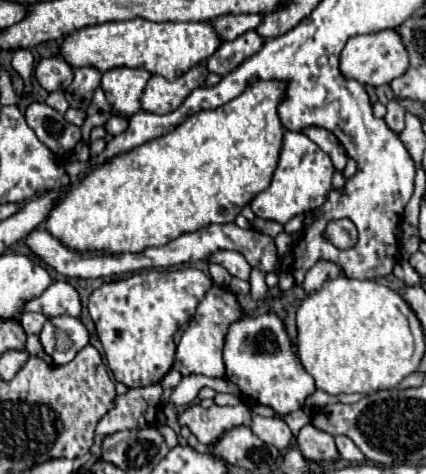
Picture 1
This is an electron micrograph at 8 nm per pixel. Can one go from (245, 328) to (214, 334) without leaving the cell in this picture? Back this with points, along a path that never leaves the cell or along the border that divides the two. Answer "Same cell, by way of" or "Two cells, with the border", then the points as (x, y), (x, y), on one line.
Two cells, with the border (225, 378), (226, 366), (223, 360), (223, 348), (227, 330), (230, 328), (230, 325), (240, 321), (240, 319), (247, 315)

